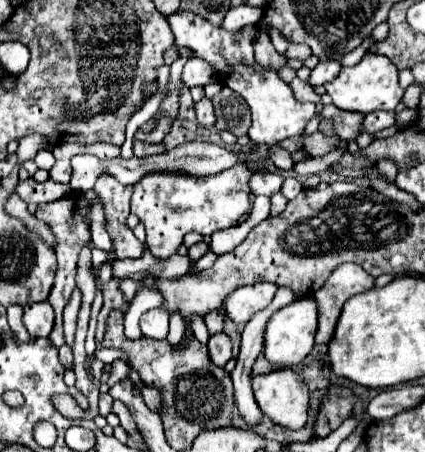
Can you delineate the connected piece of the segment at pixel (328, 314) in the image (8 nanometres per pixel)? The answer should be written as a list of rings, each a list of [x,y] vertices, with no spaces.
[[[342,264],[330,274],[328,282],[318,292],[314,292],[320,310],[318,332],[316,332],[318,344],[328,344],[332,340],[344,302],[360,292],[370,290],[372,286],[374,278],[358,264]]]

